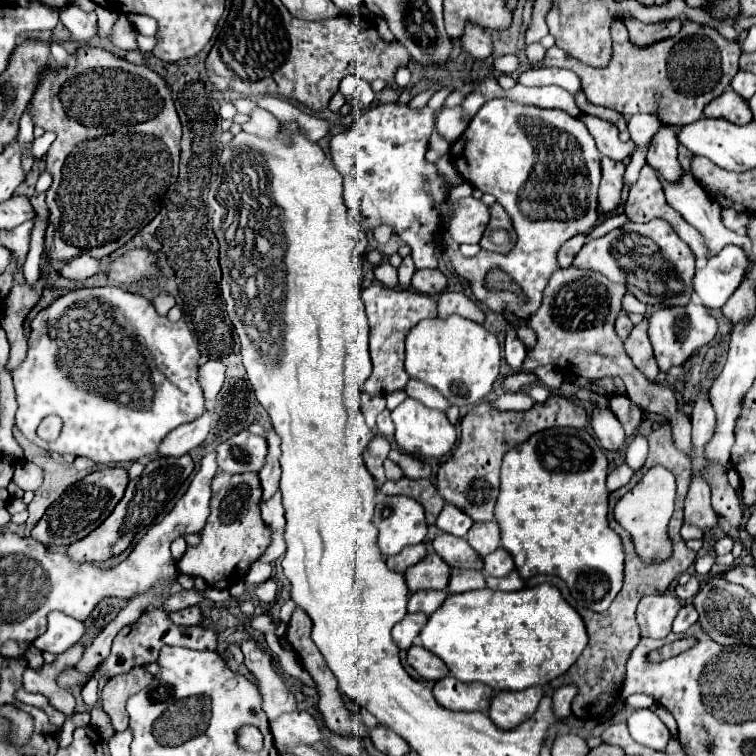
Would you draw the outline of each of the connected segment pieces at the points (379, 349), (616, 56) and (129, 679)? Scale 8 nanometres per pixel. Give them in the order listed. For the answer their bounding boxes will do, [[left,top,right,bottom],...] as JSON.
[[361,284,437,394],[531,20,741,126],[101,668,153,732]]

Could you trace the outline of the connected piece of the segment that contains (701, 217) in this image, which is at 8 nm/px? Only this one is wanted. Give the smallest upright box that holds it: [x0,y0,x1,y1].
[663,172,755,274]

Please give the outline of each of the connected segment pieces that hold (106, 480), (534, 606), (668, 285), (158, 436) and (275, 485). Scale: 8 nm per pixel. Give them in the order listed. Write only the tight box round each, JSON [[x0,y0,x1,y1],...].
[[31,468,129,546],[417,582,587,692],[573,218,695,306],[11,286,205,466],[259,432,281,502]]

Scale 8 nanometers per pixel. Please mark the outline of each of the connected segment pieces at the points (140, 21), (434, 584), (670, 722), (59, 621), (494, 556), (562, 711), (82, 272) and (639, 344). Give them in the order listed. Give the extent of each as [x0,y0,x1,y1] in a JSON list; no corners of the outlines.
[[129,14,157,36],[405,554,451,592],[651,704,677,736],[33,612,85,654],[483,548,515,576],[553,686,577,720],[61,254,101,280],[625,320,659,380]]

